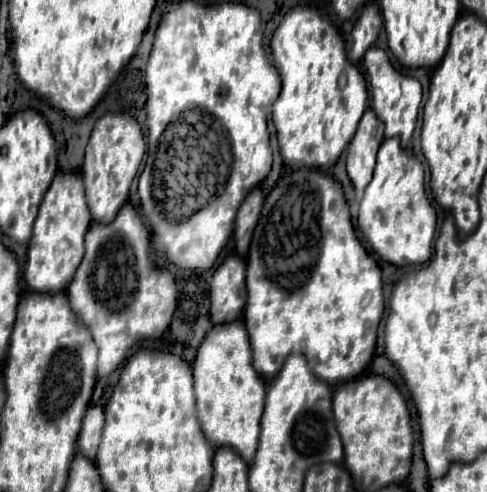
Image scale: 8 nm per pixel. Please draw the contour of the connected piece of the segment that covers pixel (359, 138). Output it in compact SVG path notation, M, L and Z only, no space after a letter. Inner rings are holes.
M368 108L358 124L356 134L352 136L346 148L346 170L358 194L368 186L372 178L376 152L382 140L384 140L384 126L380 118L374 114L374 110Z

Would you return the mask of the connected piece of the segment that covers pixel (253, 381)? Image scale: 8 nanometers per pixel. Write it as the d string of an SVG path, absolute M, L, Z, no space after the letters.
M242 320L212 326L212 330L204 336L196 352L192 372L194 372L196 410L198 420L202 424L202 432L216 448L218 446L236 448L238 454L242 454L242 458L246 458L246 462L250 464L250 458L254 458L254 450L258 448L266 382L254 370L250 340L246 328L242 326Z

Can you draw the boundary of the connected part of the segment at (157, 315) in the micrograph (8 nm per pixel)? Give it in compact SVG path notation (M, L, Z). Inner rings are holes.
M126 202L110 224L92 224L86 232L86 252L84 258L68 286L68 298L72 310L86 322L92 330L94 342L100 350L98 354L98 374L108 376L114 372L128 356L130 348L144 338L158 338L170 326L172 314L176 310L176 282L168 268L158 266L154 258L154 236L144 226L136 208Z

